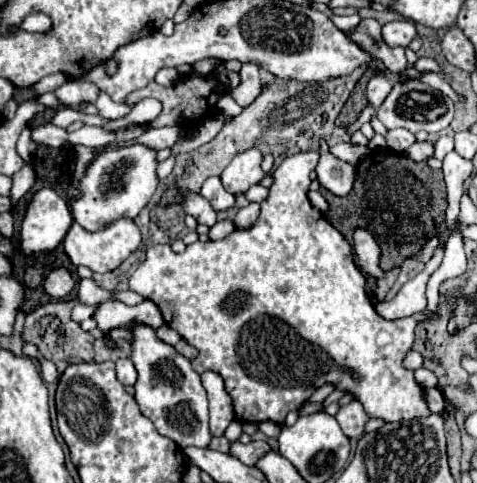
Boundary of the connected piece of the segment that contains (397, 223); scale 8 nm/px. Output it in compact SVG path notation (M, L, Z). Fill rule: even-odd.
M371 151L357 163L357 177L353 189L345 197L335 197L327 189L319 193L329 201L331 209L327 211L327 221L339 229L347 241L355 229L369 231L381 247L379 267L389 271L401 267L401 263L417 255L423 245L437 233L441 221L445 221L447 195L441 169L429 169L427 163L411 161L405 153L395 151Z

